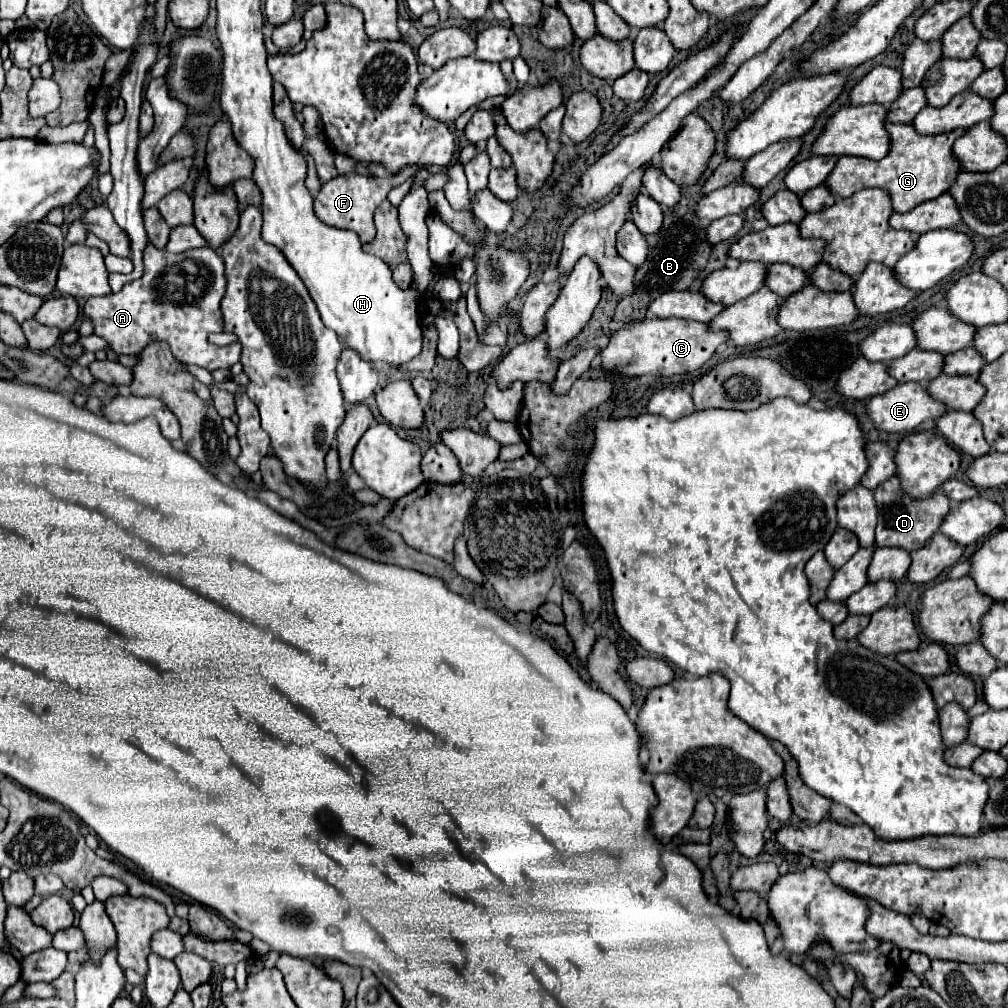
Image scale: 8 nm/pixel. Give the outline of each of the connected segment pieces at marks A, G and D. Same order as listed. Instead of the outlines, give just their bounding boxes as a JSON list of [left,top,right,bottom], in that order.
[[84,244,240,370],[824,124,964,214],[874,478,950,552]]

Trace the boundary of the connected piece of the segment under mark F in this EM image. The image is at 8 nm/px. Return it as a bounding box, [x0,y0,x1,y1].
[314,166,416,242]

